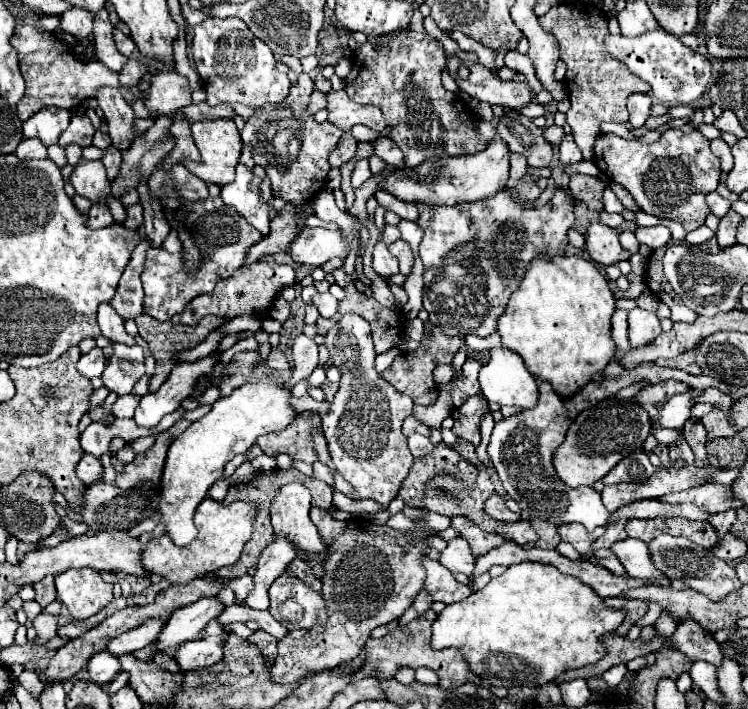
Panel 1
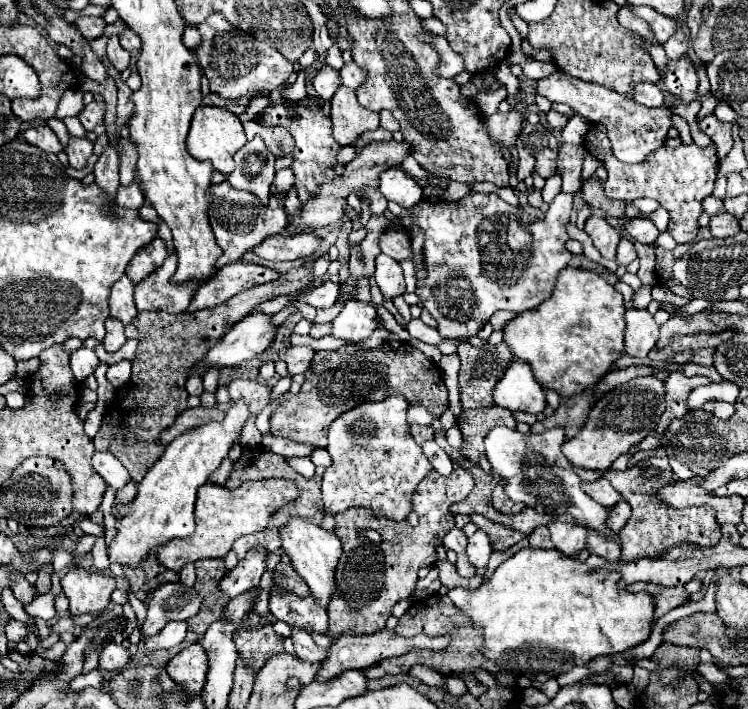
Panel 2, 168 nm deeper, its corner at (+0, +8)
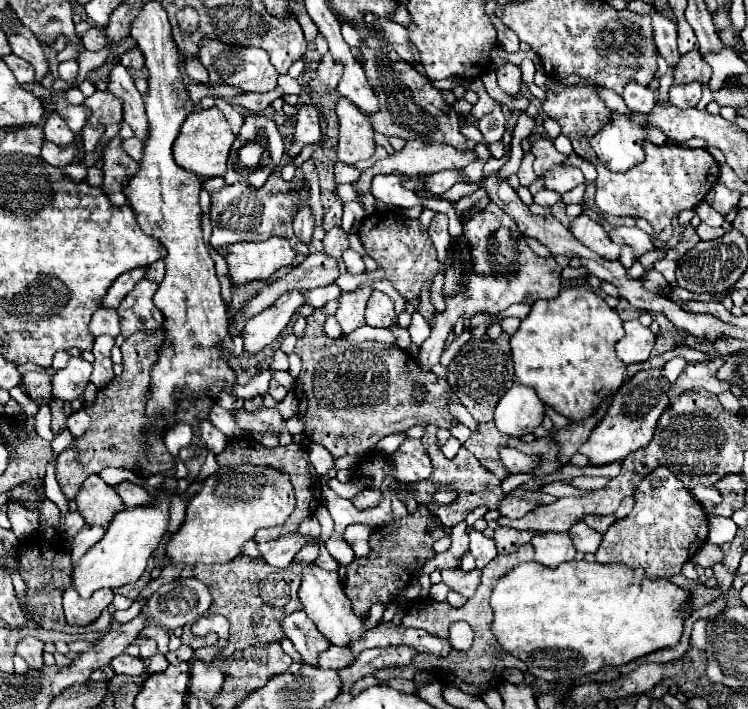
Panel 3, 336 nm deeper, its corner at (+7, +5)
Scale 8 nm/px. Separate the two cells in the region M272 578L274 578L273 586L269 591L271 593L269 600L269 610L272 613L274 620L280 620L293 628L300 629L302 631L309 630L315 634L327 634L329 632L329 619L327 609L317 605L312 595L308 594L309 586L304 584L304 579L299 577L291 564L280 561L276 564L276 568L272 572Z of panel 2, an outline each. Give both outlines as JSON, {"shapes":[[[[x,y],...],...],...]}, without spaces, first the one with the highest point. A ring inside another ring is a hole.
{"shapes":[[[[280,561],[276,564],[276,568],[272,572],[272,578],[274,578],[273,586],[269,591],[271,595],[282,595],[282,594],[297,594],[300,597],[308,597],[307,584],[304,584],[304,579],[299,577],[291,564]]],[[[297,594],[271,595],[269,610],[274,620],[280,620],[293,628],[309,630],[315,634],[329,632],[327,609],[317,605],[312,595],[300,597]]]]}

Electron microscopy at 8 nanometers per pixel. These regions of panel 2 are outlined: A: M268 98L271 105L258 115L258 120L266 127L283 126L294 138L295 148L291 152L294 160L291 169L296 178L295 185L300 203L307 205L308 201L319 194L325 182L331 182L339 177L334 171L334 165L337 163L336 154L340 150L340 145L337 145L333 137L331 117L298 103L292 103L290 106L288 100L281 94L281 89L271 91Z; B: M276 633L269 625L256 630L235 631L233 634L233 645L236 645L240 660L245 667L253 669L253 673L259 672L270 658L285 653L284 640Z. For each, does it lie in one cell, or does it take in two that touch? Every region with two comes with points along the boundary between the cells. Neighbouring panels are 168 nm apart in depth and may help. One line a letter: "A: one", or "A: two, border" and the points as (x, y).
A: one
B: one

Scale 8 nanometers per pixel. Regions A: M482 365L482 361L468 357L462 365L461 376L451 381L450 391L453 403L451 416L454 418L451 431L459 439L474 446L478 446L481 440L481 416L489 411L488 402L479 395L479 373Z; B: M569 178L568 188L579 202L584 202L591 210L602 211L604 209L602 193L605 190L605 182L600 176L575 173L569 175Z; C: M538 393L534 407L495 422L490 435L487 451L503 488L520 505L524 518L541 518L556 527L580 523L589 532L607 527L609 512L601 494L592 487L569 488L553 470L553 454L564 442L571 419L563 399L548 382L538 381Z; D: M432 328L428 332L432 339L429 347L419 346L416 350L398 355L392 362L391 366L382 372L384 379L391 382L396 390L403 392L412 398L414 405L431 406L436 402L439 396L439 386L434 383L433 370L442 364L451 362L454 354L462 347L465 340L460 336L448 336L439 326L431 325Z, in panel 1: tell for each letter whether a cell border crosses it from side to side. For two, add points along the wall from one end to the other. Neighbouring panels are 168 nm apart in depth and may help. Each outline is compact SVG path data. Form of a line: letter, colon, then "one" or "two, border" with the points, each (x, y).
A: two, border (478, 395), (474, 394), (460, 405), (453, 407)
B: one
C: one
D: one

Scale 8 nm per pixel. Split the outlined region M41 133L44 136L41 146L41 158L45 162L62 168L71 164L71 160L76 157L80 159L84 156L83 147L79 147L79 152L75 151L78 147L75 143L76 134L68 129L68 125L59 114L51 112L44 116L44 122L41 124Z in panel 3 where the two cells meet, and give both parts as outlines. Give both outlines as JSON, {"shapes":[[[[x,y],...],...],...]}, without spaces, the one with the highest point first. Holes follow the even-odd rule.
{"shapes":[[[[51,112],[44,116],[41,133],[47,140],[56,143],[59,148],[66,149],[75,143],[76,134],[68,129],[68,125],[59,114]]],[[[43,138],[42,146],[41,146],[41,158],[45,160],[45,162],[57,167],[62,168],[65,165],[71,164],[71,160],[76,157],[80,159],[84,156],[83,147],[79,147],[79,152],[75,151],[75,148],[78,147],[77,143],[72,144],[72,146],[62,149],[57,146],[56,143],[47,140],[47,138]]]]}

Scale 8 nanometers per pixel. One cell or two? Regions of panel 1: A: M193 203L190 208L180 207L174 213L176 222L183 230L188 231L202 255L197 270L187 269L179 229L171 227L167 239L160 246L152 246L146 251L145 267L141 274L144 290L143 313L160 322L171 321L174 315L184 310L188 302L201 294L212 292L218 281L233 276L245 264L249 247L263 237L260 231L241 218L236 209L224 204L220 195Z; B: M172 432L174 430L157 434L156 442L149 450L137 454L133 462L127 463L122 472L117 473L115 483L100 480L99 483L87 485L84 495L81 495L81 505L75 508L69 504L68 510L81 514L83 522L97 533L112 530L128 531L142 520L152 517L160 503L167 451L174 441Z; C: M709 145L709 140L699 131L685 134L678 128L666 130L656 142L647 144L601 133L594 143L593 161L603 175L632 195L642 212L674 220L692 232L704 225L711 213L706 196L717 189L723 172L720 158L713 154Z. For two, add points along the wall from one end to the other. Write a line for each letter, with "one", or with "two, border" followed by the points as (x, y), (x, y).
A: one
B: one
C: one

